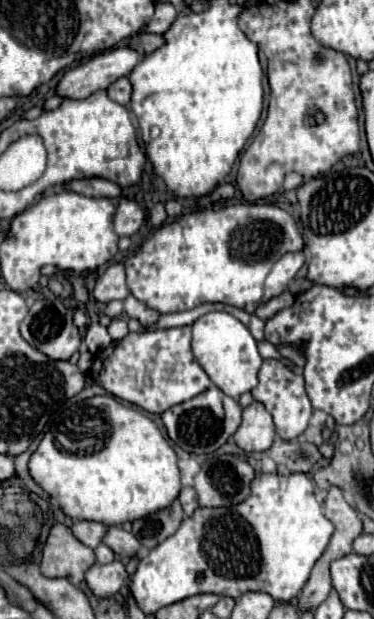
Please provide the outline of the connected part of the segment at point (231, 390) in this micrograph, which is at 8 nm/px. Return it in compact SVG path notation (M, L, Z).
M215 310L199 316L191 328L193 356L217 388L237 400L243 392L251 392L257 386L257 372L261 368L263 358L259 356L257 342L247 330L247 326L243 326L235 316L227 314L225 310Z

